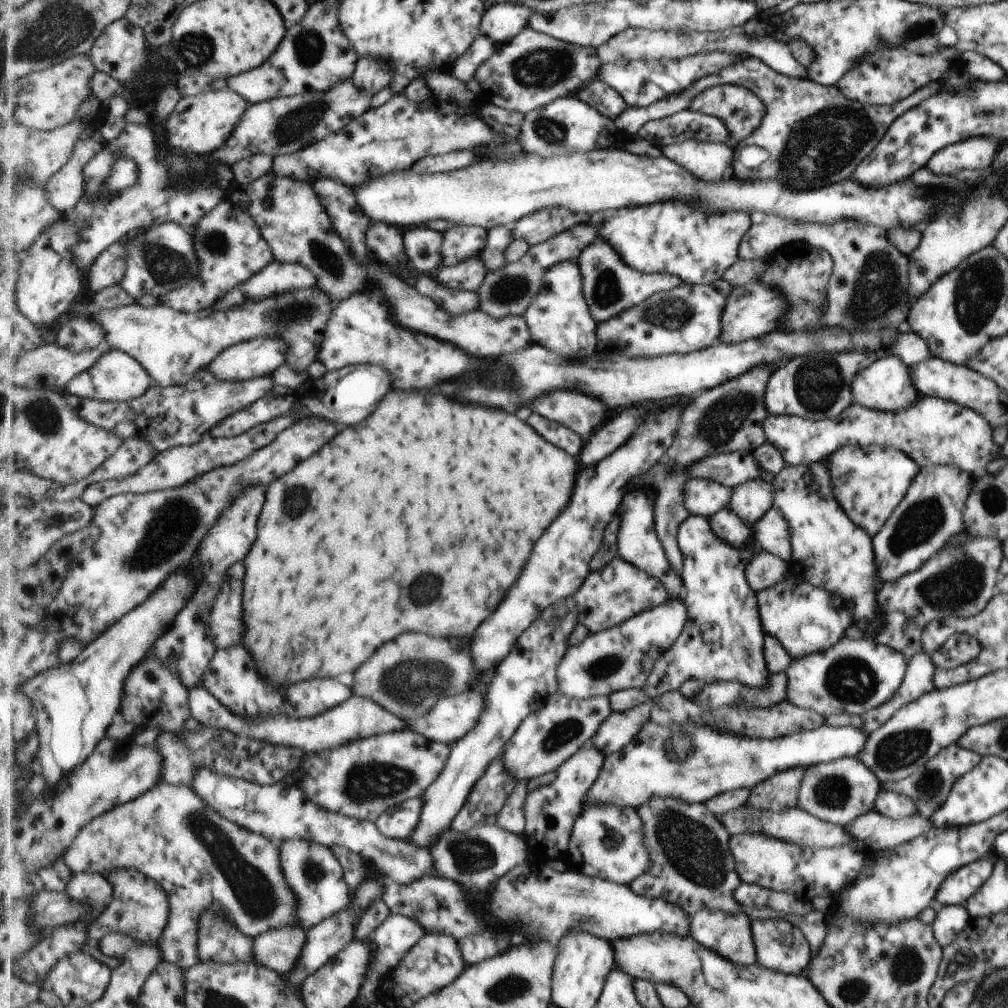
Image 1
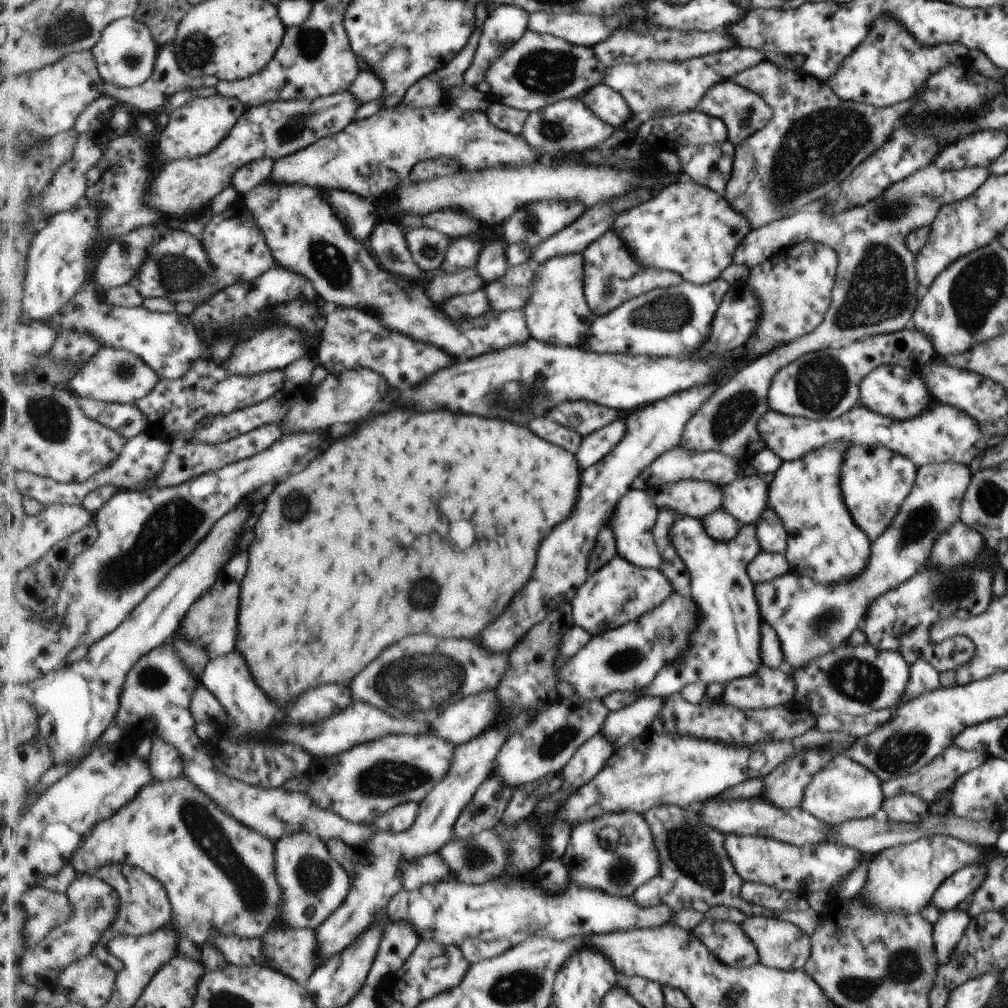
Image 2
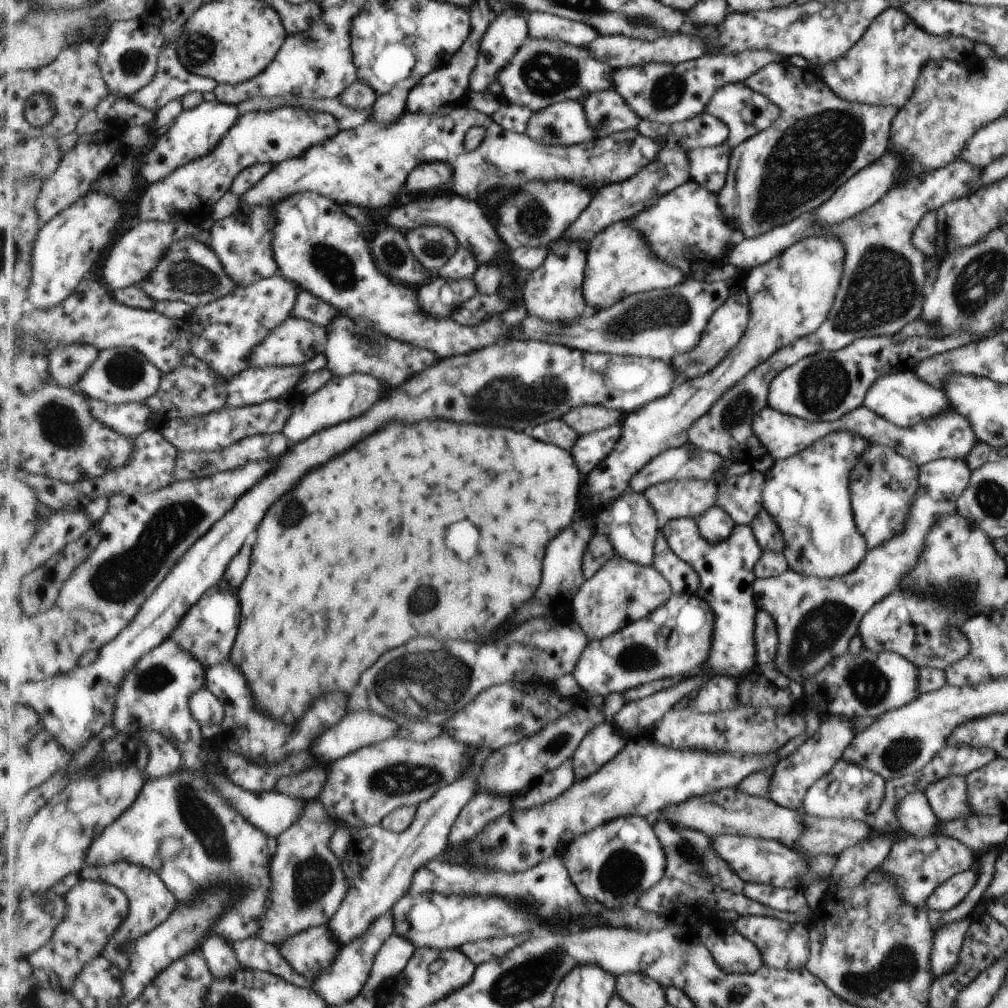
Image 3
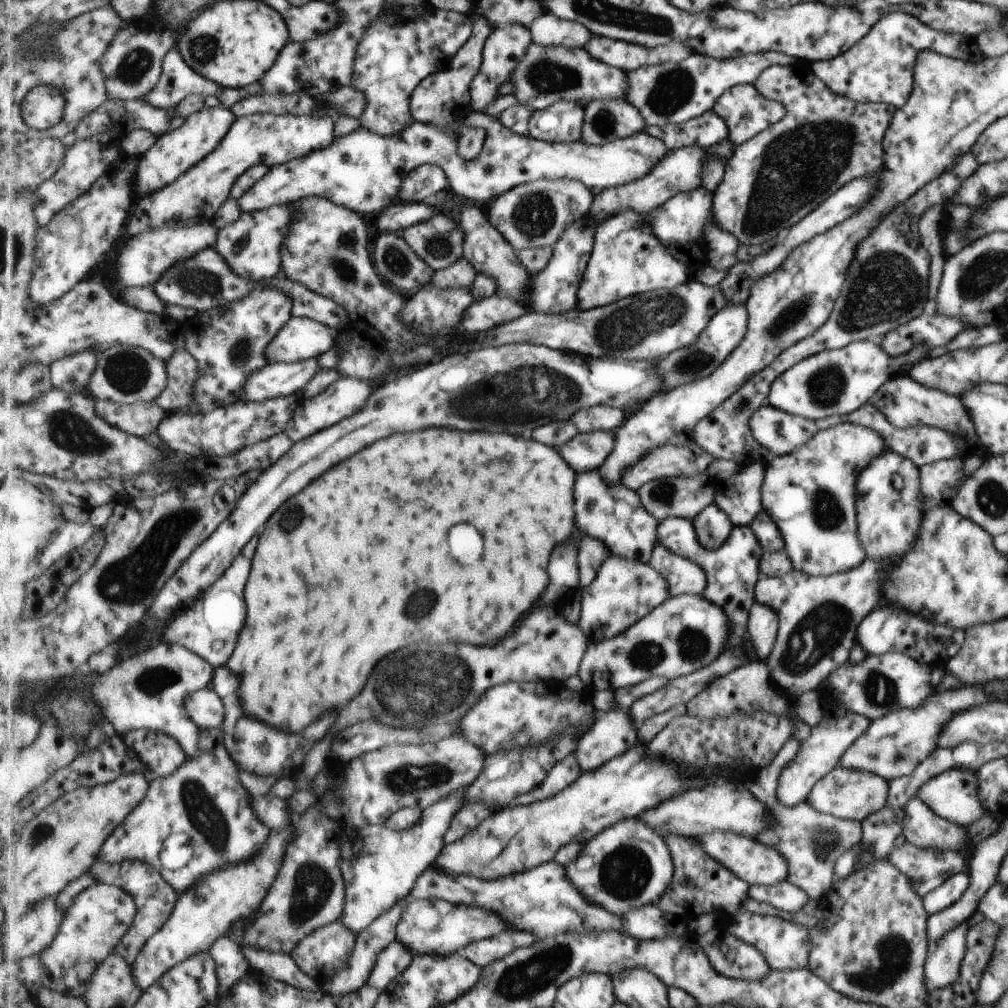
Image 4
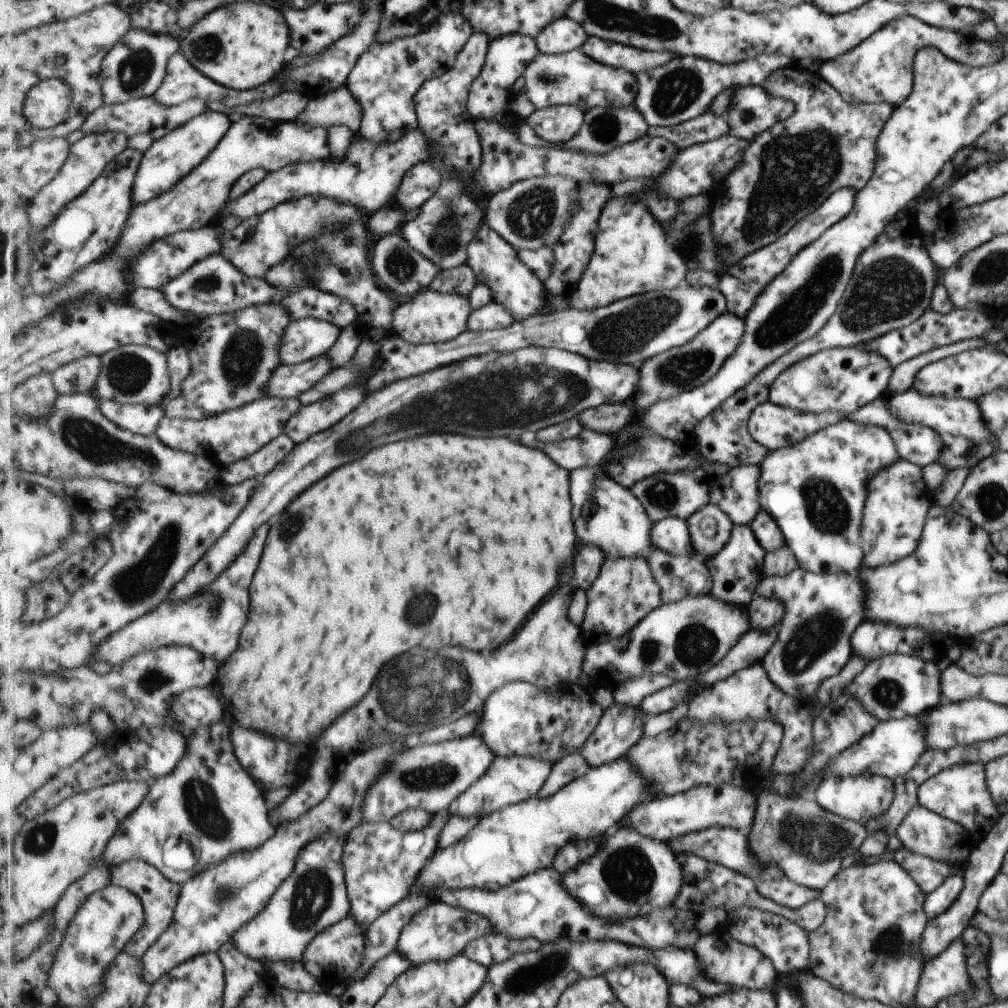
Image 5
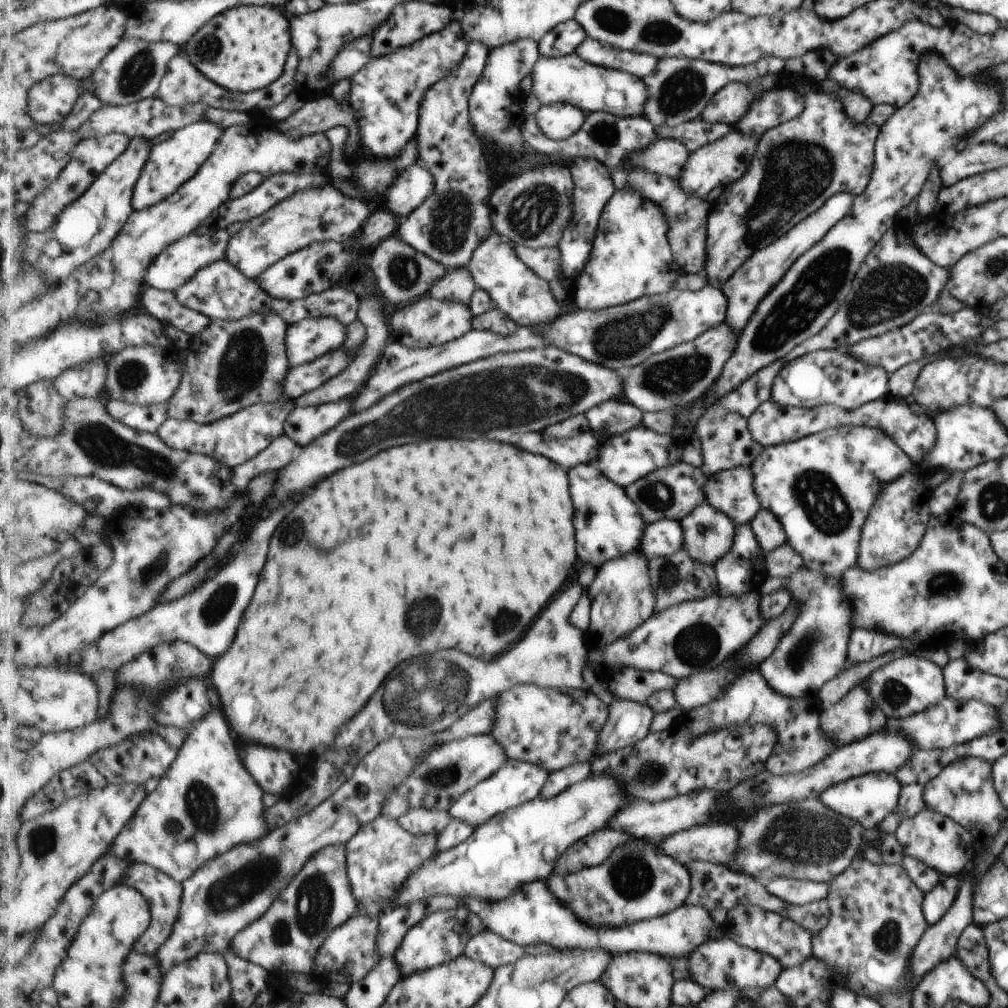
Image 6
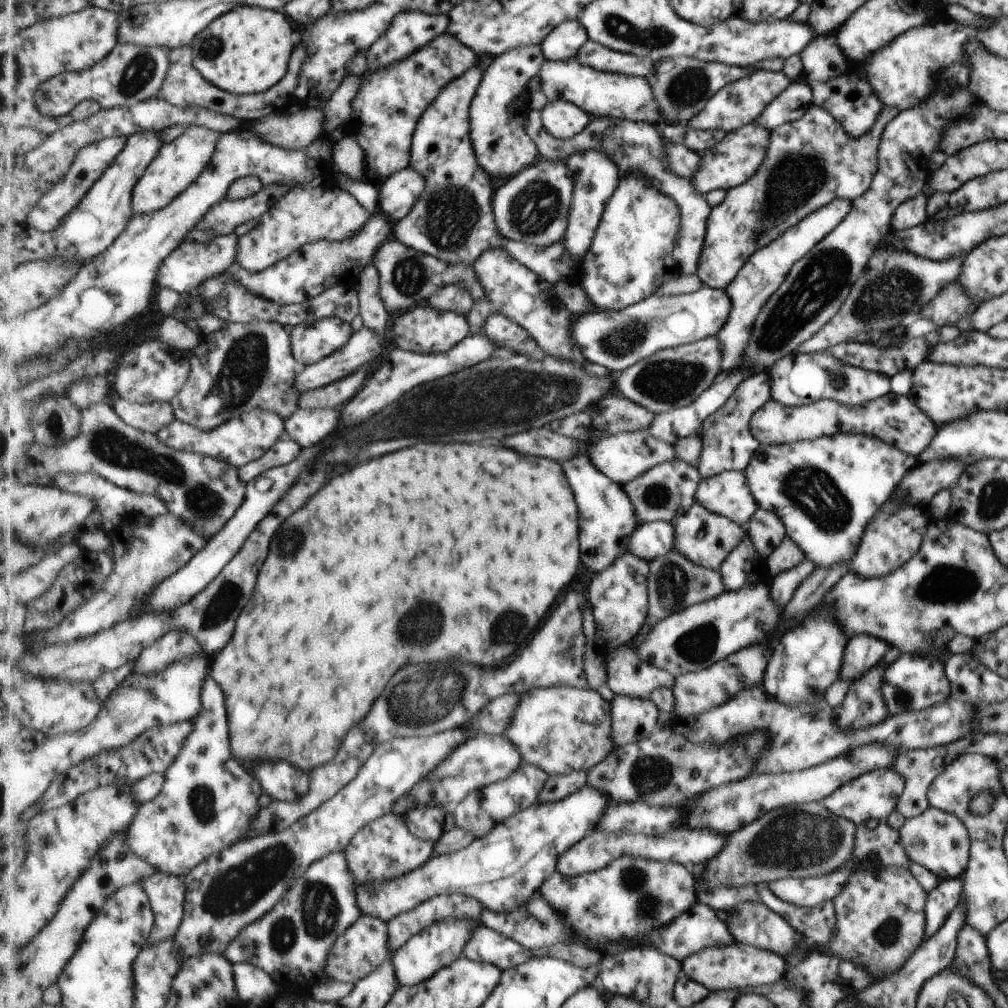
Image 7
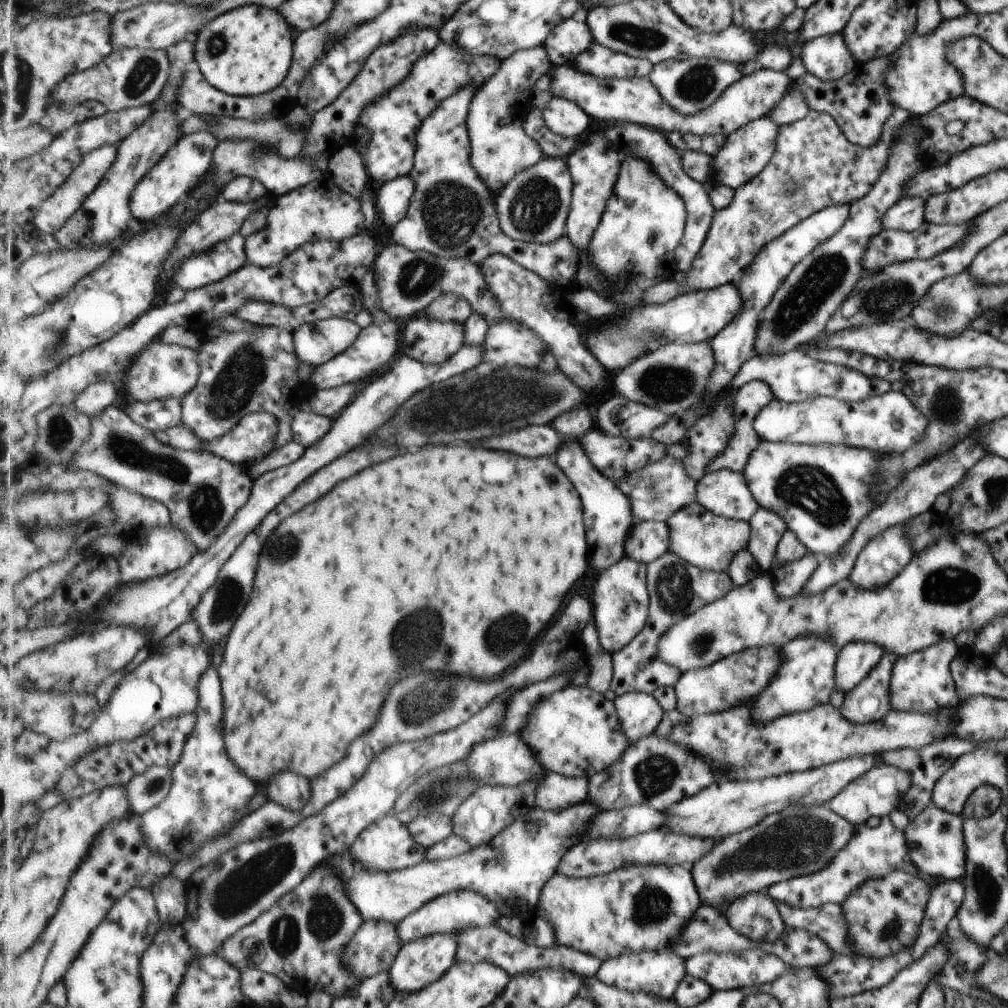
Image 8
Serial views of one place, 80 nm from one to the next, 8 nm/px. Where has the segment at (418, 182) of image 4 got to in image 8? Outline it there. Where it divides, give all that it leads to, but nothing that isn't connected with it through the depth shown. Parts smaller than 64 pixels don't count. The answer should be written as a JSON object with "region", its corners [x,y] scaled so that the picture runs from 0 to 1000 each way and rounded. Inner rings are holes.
{"region":[[[407,175],[396,176],[375,184],[372,200],[380,222],[390,226],[404,214],[406,203],[413,191],[412,188],[412,180]]]}

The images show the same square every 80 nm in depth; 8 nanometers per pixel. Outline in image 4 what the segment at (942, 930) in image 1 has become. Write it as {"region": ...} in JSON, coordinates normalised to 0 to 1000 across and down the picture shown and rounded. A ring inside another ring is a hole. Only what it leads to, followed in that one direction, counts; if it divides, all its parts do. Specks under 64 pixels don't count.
{"region":[[[953,916],[923,938],[917,956],[918,982],[921,985],[945,977],[950,972],[959,938],[960,916]]]}

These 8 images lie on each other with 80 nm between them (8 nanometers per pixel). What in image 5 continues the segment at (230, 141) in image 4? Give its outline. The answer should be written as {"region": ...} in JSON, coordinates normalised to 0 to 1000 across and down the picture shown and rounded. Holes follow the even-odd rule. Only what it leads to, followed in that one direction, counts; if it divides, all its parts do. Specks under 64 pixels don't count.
{"region":[[[243,114],[232,120],[214,149],[188,175],[162,194],[157,194],[144,202],[134,203],[115,244],[105,255],[87,262],[72,274],[68,282],[49,294],[32,289],[29,294],[25,294],[24,300],[21,301],[19,327],[37,323],[45,317],[45,314],[53,313],[57,307],[62,307],[67,301],[74,301],[87,292],[91,292],[94,296],[98,292],[106,299],[118,298],[126,290],[126,278],[131,261],[142,249],[150,246],[152,241],[178,229],[195,228],[213,222],[221,211],[222,202],[228,198],[231,184],[244,171],[263,168],[270,172],[290,163],[324,160],[328,157],[324,135],[326,135],[324,128],[318,126],[306,128],[293,120],[273,120],[250,114]]]}

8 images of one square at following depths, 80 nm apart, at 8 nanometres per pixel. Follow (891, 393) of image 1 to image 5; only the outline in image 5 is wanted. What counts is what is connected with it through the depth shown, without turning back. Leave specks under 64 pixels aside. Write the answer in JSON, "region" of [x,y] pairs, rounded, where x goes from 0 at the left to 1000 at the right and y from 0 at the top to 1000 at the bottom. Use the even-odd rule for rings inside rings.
{"region":[[[906,385],[895,390],[879,390],[876,394],[885,406],[885,411],[892,417],[898,420],[921,422],[922,425],[927,426],[934,433],[936,444],[934,444],[932,454],[928,455],[928,459],[940,466],[946,464],[962,465],[972,456],[987,451],[989,448],[986,433],[980,426],[980,422],[977,421],[972,405],[967,398],[921,394]]]}

